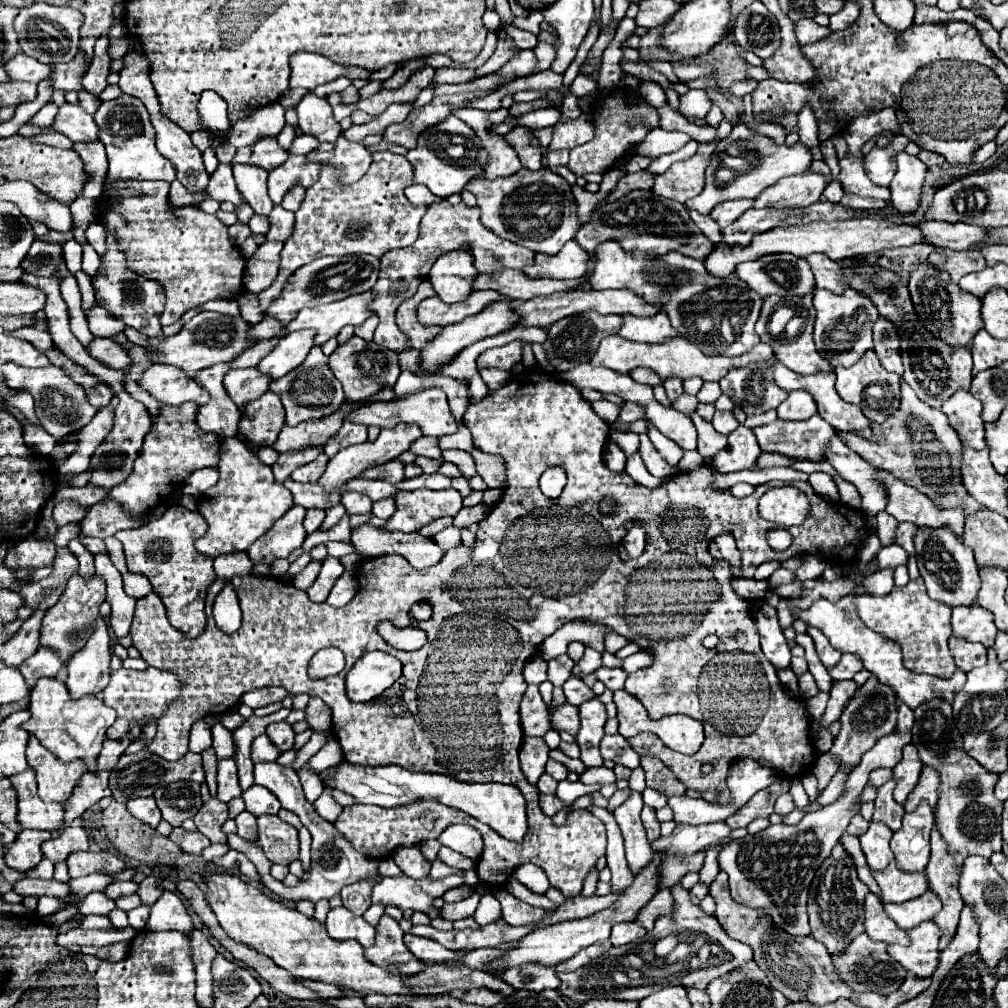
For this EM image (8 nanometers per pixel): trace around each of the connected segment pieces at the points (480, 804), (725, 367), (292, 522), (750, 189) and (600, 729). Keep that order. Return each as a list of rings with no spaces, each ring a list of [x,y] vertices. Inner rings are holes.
[[[342,762],[338,766],[338,772],[334,778],[326,780],[326,786],[338,788],[332,790],[332,796],[336,802],[345,807],[360,802],[360,804],[376,804],[382,808],[394,808],[402,804],[412,804],[418,800],[436,800],[446,806],[458,808],[476,820],[488,824],[492,830],[496,830],[500,836],[512,840],[512,842],[522,842],[522,838],[528,832],[528,818],[526,818],[526,802],[522,794],[516,790],[516,786],[510,784],[466,784],[460,780],[454,780],[452,776],[446,774],[428,774],[428,772],[412,772],[402,766],[354,766],[348,762]]]
[[[606,336],[600,342],[600,346],[598,346],[596,354],[592,356],[590,364],[606,366],[606,368],[616,370],[620,374],[628,374],[630,370],[634,370],[638,366],[646,366],[646,368],[652,368],[660,376],[660,380],[666,380],[666,378],[686,380],[686,378],[698,376],[702,380],[712,380],[712,382],[718,382],[730,368],[738,366],[736,358],[702,354],[694,344],[686,342],[686,338],[682,338],[682,336],[668,338],[668,342],[658,342],[658,344],[638,344],[638,342],[632,342],[632,340],[624,340],[620,336]]]
[[[294,506],[276,524],[248,548],[252,562],[272,562],[274,558],[288,558],[290,552],[302,546],[306,530],[302,520],[306,516],[304,506]]]
[[[740,122],[732,128],[728,138],[716,144],[716,150],[710,156],[706,168],[704,190],[692,200],[686,200],[686,206],[702,214],[710,214],[710,210],[720,202],[734,198],[756,198],[758,194],[762,194],[762,190],[766,190],[766,186],[774,186],[774,182],[778,182],[780,178],[806,172],[812,160],[814,158],[810,148],[806,148],[802,142],[796,142],[794,146],[786,146],[786,144],[780,146],[772,138],[754,132],[750,126]]]
[[[592,698],[578,706],[580,710],[580,730],[576,734],[576,742],[582,750],[580,760],[592,768],[602,766],[602,756],[598,752],[598,744],[604,736],[604,724],[606,724],[606,708],[600,700]]]

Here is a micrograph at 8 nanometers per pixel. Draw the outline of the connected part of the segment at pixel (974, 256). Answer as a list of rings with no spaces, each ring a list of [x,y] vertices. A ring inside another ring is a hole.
[[[938,248],[928,258],[934,266],[940,270],[946,270],[952,276],[952,282],[958,282],[964,274],[982,270],[986,266],[986,260],[982,258],[980,250],[950,250],[950,248]]]

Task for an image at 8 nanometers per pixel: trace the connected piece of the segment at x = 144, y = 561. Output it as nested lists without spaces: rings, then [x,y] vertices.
[[[170,506],[162,518],[116,534],[116,538],[124,544],[128,570],[134,574],[144,574],[150,580],[154,592],[166,606],[170,624],[192,638],[198,636],[206,626],[204,598],[208,586],[216,578],[212,570],[212,558],[198,554],[194,548],[196,536],[200,538],[206,528],[208,524],[198,512],[190,512],[182,506]]]

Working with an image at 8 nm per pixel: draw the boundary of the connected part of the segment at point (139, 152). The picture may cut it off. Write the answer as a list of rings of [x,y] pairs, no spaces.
[[[122,94],[120,98],[114,98],[110,102],[102,102],[98,112],[94,114],[96,124],[100,126],[100,140],[106,146],[110,170],[106,182],[110,182],[110,188],[118,180],[166,180],[172,182],[176,178],[174,166],[158,154],[154,146],[154,128],[148,118],[146,106],[142,106],[140,100],[130,98],[128,94]]]

